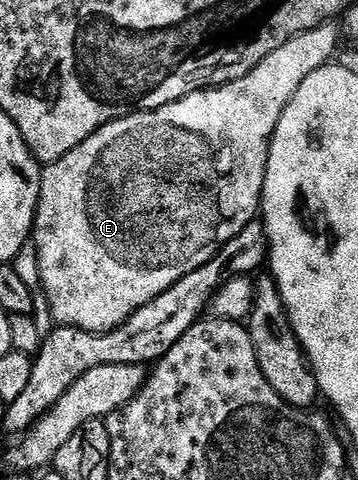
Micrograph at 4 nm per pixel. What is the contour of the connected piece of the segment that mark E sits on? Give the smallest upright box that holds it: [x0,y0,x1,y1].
[35,22,341,330]

